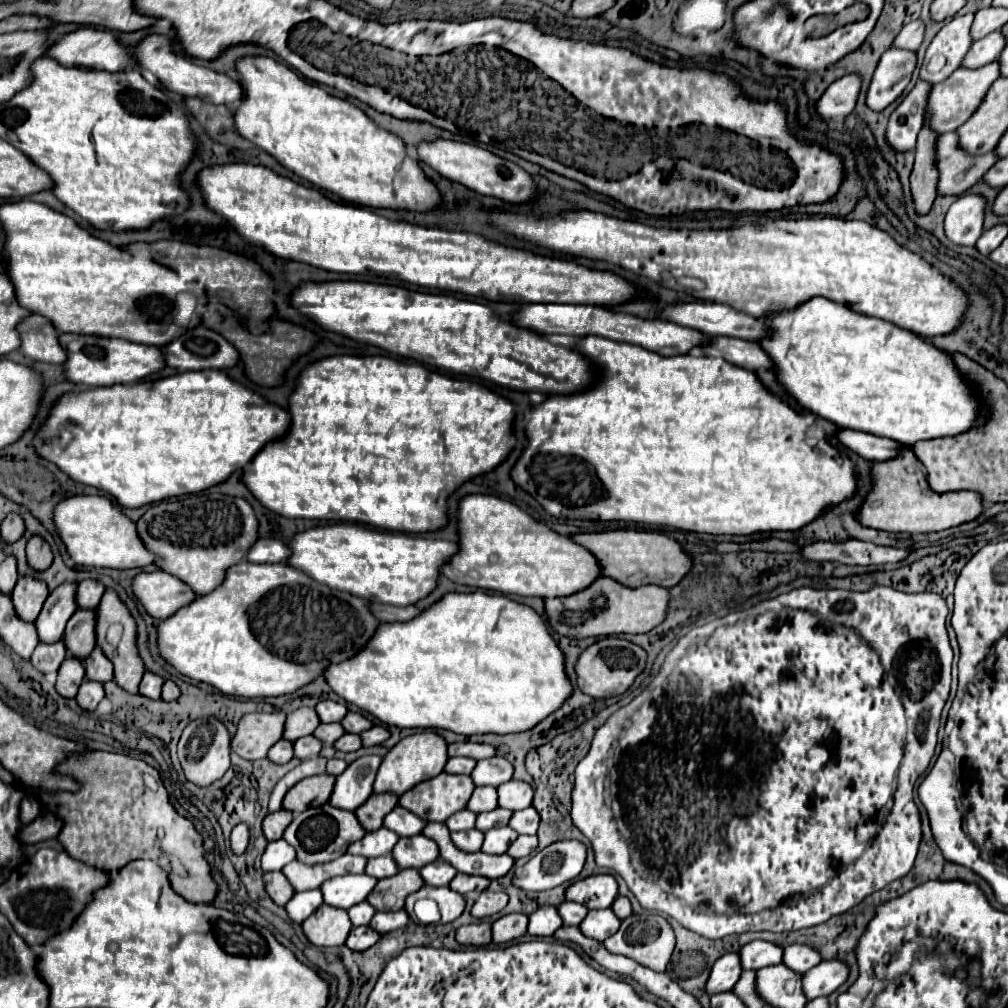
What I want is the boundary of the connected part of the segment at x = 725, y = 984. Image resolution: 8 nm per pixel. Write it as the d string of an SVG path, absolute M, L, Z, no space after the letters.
M738 952L724 954L712 966L712 972L710 972L710 978L708 978L708 984L706 984L706 992L718 994L718 992L732 990L736 986L736 980L740 978L740 974L742 974L740 954Z

